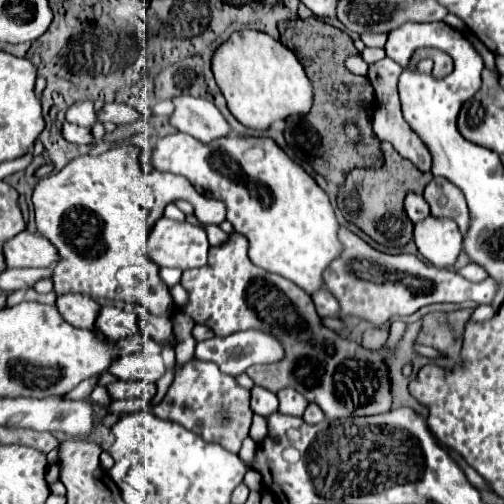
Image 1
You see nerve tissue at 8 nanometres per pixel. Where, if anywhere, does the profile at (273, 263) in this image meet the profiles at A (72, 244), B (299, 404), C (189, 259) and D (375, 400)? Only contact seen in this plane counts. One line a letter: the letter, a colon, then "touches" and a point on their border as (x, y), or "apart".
A: touches (173, 173)
B: apart
C: apart
D: touches (267, 269)

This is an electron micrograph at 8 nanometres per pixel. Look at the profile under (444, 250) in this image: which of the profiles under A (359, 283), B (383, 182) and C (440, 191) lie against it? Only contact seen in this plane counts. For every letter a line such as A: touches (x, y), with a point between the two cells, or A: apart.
A: touches (431, 263)
B: touches (413, 231)
C: touches (452, 219)

